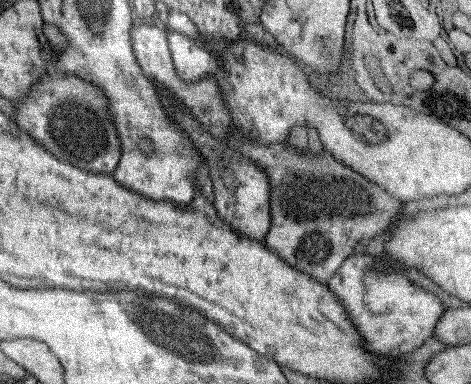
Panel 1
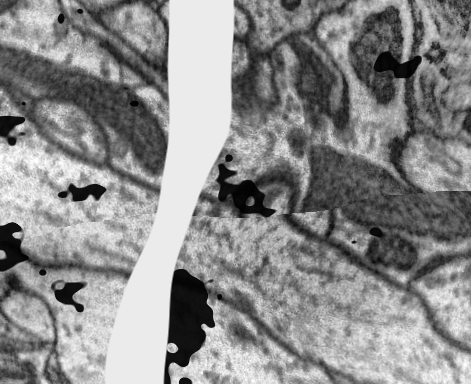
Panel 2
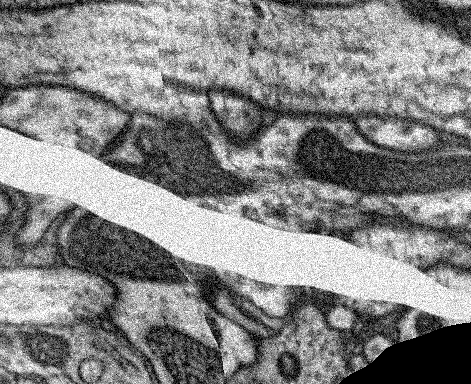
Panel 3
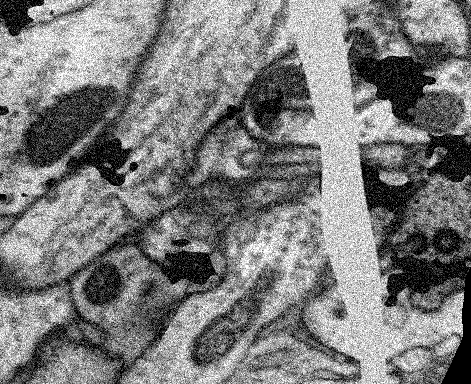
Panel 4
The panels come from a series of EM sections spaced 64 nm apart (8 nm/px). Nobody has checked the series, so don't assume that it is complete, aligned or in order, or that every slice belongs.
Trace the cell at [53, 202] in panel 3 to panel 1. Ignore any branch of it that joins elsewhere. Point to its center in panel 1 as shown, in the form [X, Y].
[395, 317]

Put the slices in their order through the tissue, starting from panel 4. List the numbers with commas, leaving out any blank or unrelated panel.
4, 1, 2, 3

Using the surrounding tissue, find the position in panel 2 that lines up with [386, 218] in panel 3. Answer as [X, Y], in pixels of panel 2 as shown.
[127, 55]

